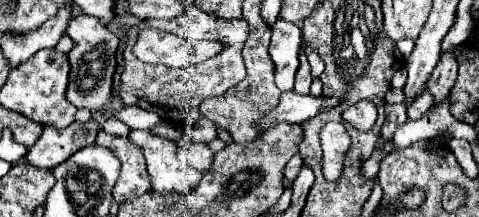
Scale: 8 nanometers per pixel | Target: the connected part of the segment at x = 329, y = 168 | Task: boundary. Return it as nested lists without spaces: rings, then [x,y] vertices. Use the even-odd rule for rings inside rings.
[[[327,123],[321,129],[323,145],[323,175],[327,182],[341,181],[343,165],[347,159],[347,149],[351,149],[351,135],[343,123]]]

